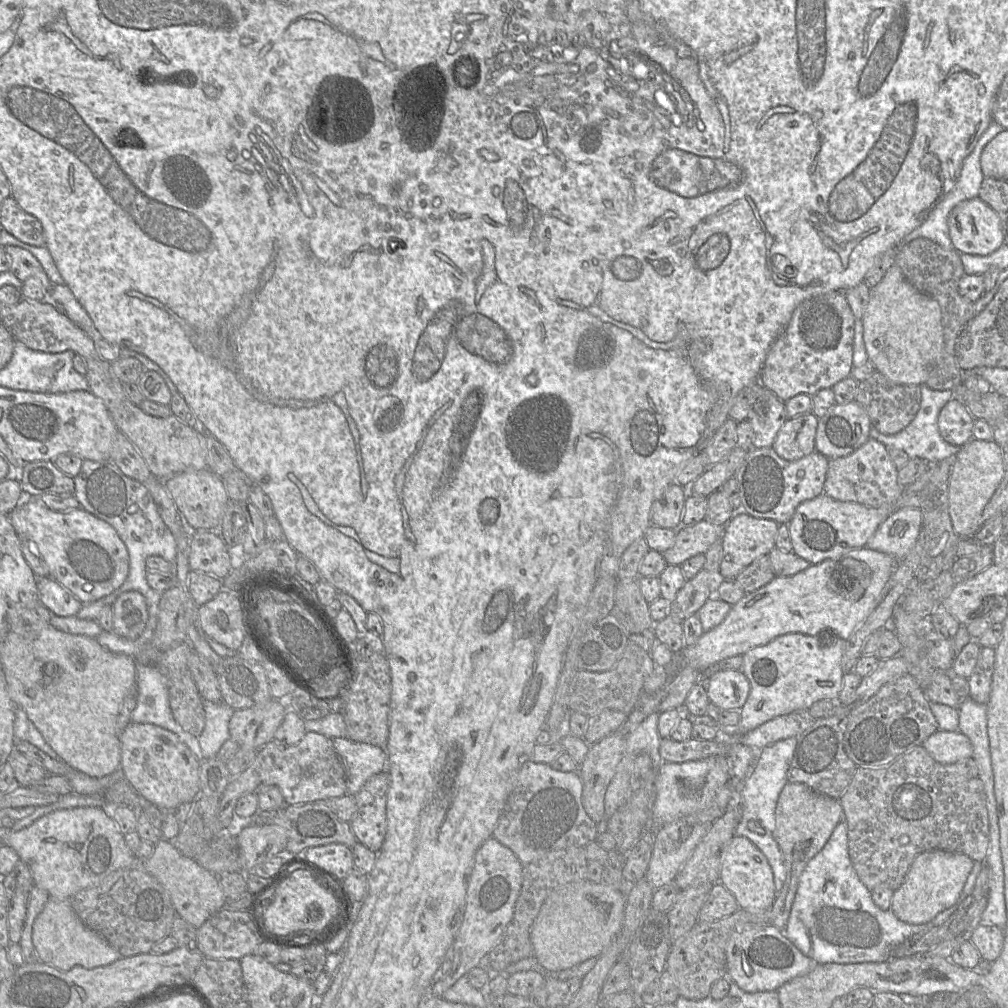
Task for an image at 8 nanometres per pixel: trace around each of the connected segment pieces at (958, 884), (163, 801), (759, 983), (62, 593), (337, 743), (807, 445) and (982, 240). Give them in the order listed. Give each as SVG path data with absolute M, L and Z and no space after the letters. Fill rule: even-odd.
M930 849L918 854L912 862L901 886L894 891L891 911L901 921L922 925L956 904L974 861L960 852Z
M130 722L121 732L120 770L130 785L162 811L174 811L181 803L200 795L200 763L173 732L154 724Z
M769 924L742 931L734 931L726 947L727 977L745 992L777 991L792 979L808 974L818 965L805 956L786 936L784 931ZM742 961L747 961L752 968L752 975L747 976Z
M51 577L38 578L40 602L57 616L75 616L82 607L82 602L69 590Z
M347 737L334 738L332 743L346 770L346 794L355 795L371 776L387 769L384 748L355 742Z
M812 412L787 419L772 444L781 458L794 461L814 451L818 419Z
M980 197L957 204L949 214L948 227L960 254L986 256L1004 244L998 214Z

